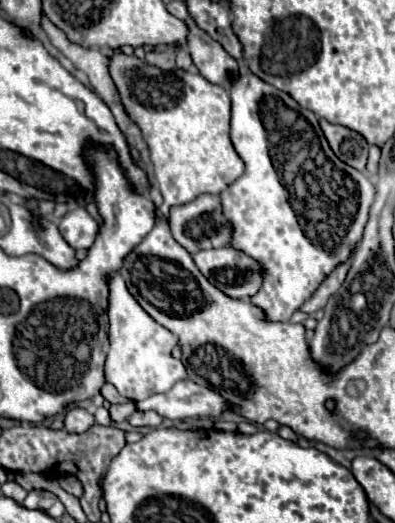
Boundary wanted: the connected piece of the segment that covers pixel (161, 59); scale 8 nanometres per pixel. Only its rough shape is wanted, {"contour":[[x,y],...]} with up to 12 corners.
{"contour":[[147,51],[145,61],[171,71],[175,67],[175,53]]}

